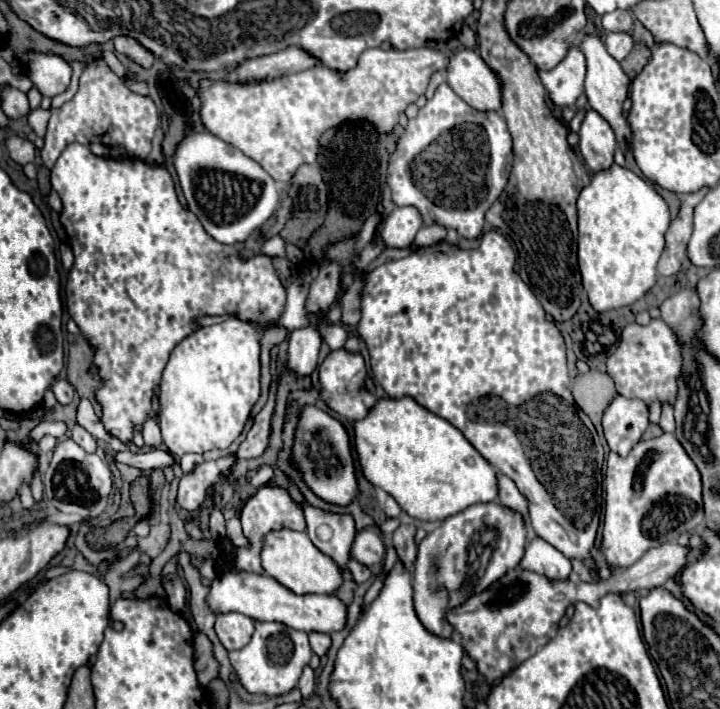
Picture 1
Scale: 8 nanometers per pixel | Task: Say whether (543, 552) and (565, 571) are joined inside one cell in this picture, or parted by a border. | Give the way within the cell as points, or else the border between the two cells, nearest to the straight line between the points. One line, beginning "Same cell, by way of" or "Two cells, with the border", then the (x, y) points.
Same cell, by way of (563, 567)

